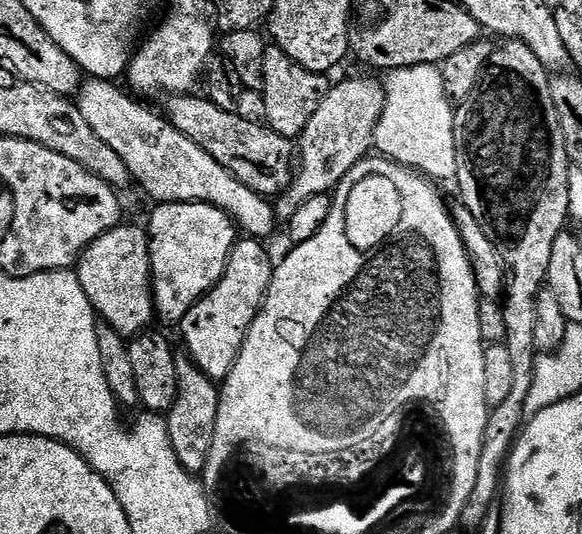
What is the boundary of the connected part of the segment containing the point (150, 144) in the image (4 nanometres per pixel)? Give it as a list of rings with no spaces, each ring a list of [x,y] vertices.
[[[99,77],[84,80],[79,86],[77,94],[77,104],[81,111],[81,116],[85,118],[85,123],[93,127],[93,132],[98,135],[117,155],[121,155],[121,160],[125,162],[125,167],[129,167],[131,180],[137,186],[140,185],[149,196],[152,202],[166,203],[169,201],[204,201],[207,205],[217,207],[221,211],[228,213],[240,230],[243,229],[248,238],[267,239],[267,236],[274,231],[277,226],[277,214],[275,206],[268,198],[263,197],[257,191],[245,187],[230,173],[209,151],[197,147],[189,135],[181,135],[177,127],[173,127],[166,116],[154,113],[151,109],[146,109],[141,105],[126,88],[118,89],[115,81],[103,81]]]

